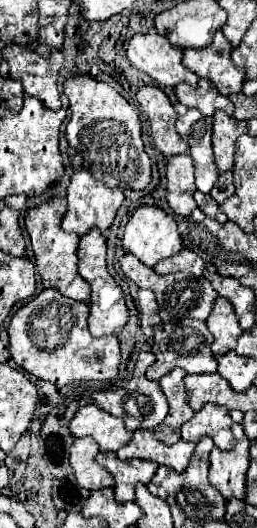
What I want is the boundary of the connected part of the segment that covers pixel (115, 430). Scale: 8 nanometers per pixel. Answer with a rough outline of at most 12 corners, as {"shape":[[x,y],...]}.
{"shape":[[95,404],[79,408],[69,430],[117,452],[133,436]]}

